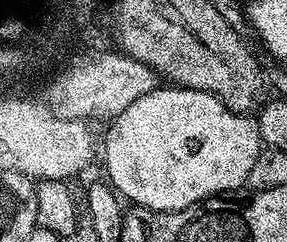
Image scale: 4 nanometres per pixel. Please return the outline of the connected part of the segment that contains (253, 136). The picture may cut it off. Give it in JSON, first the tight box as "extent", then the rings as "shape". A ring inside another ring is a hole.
{"extent":[106,86,264,212],"shape":[[[159,86],[154,91],[144,94],[144,98],[136,98],[136,102],[132,102],[132,106],[128,106],[128,110],[124,110],[119,116],[113,117],[111,124],[114,125],[106,132],[106,172],[110,175],[108,180],[114,191],[118,193],[119,197],[125,198],[127,201],[130,199],[129,203],[131,205],[140,208],[151,208],[157,212],[175,212],[176,210],[184,210],[193,204],[198,204],[210,196],[230,194],[241,189],[238,187],[249,181],[252,166],[256,166],[256,158],[261,154],[264,147],[262,136],[258,133],[257,123],[249,115],[232,111],[221,100],[207,92],[197,92],[191,88],[181,86],[166,87],[170,88]]]}

